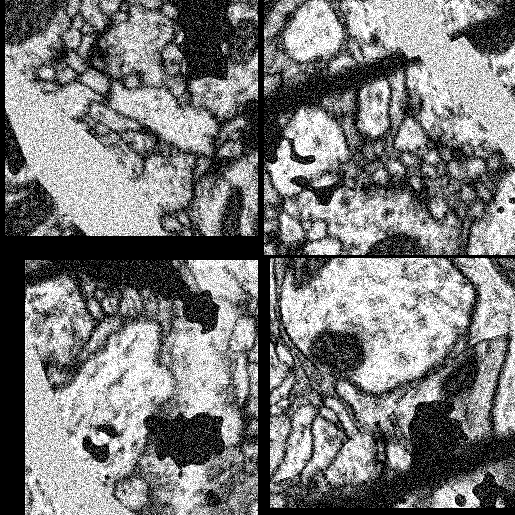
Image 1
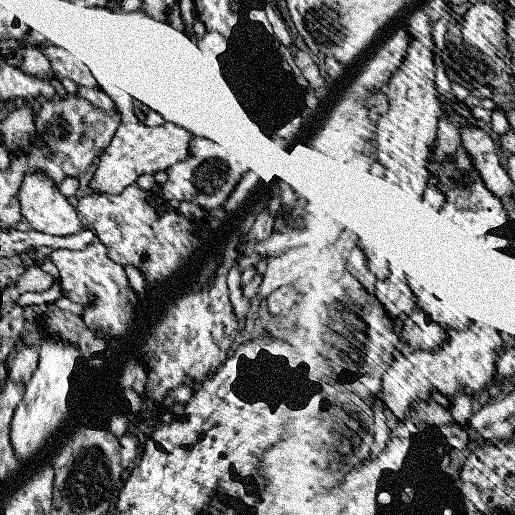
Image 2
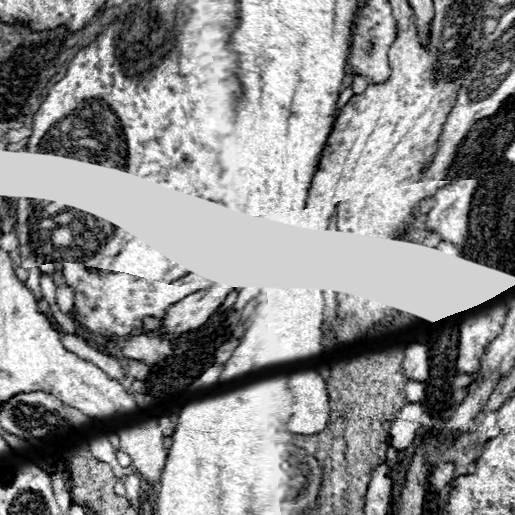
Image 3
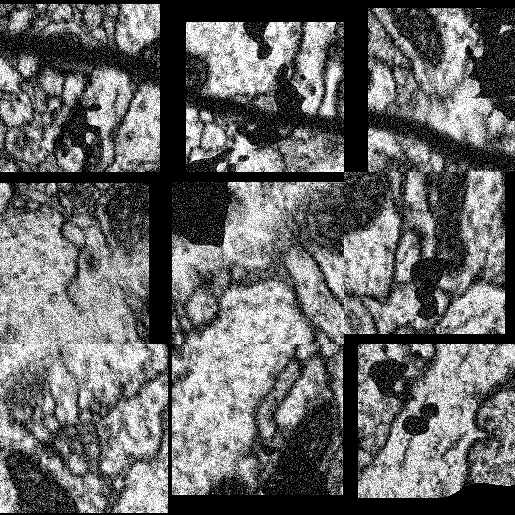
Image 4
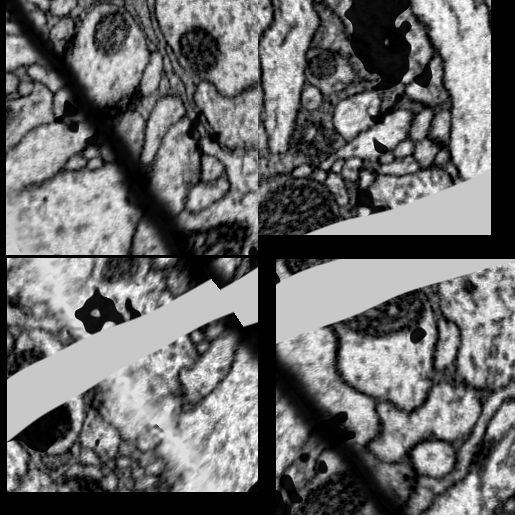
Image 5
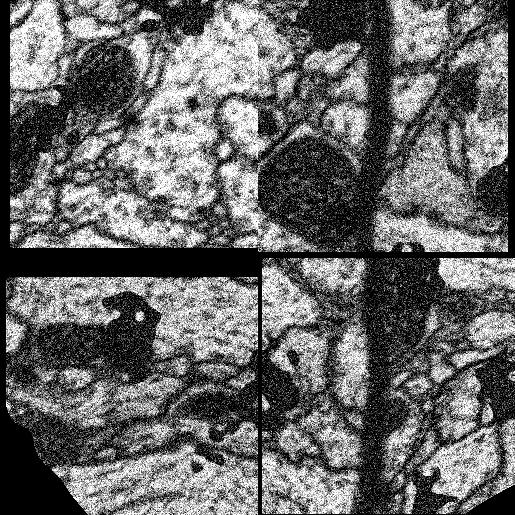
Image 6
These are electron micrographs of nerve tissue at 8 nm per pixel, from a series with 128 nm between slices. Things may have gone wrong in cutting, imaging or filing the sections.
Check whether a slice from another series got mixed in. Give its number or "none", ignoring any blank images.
3

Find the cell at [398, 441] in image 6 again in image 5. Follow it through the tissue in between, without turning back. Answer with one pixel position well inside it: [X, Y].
[494, 294]

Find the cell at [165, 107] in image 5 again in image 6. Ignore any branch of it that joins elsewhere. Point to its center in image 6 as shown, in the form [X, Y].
[404, 98]

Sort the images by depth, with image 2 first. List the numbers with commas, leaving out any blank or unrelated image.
2, 1, 5, 4, 6

